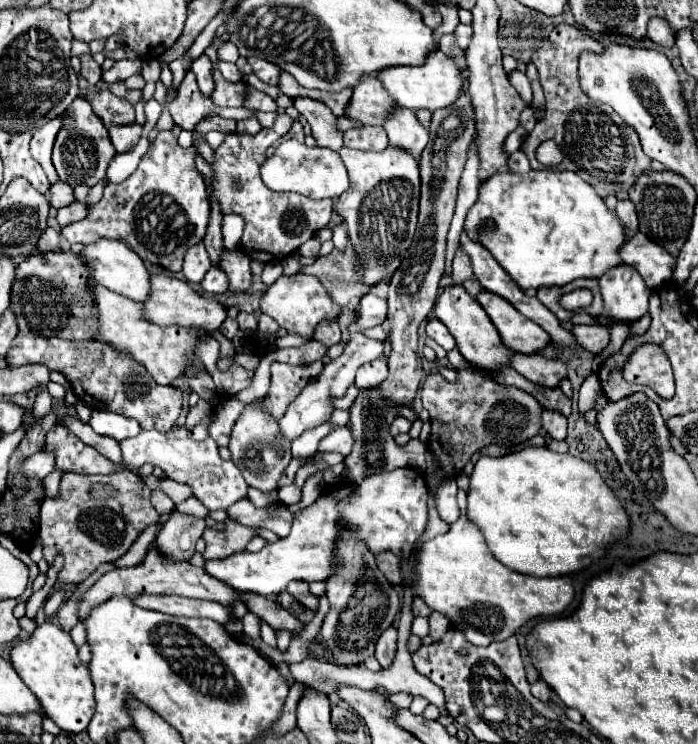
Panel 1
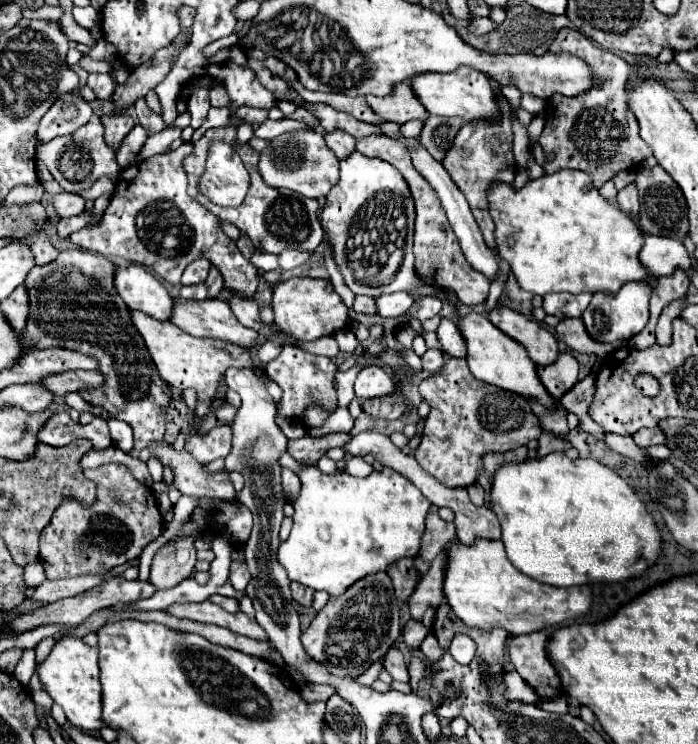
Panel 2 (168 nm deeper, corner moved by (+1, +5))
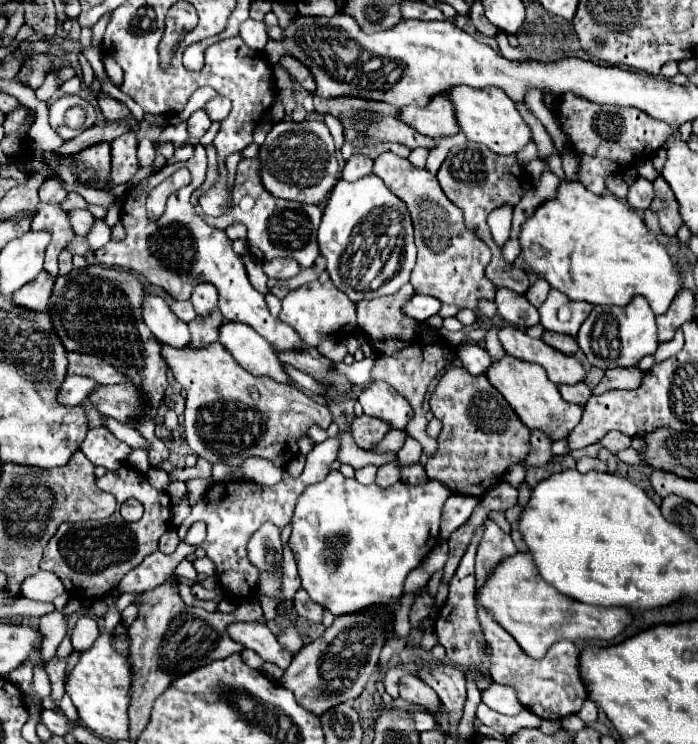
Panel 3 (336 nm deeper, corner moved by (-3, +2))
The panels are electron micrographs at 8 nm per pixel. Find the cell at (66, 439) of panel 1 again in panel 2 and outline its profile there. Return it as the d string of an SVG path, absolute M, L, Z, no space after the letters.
M161 441L161 445L155 449L155 457L173 471L171 485L179 489L181 495L189 495L197 499L211 497L219 501L235 499L235 489L227 469L211 473L185 447L177 451L173 443L167 443L167 441Z

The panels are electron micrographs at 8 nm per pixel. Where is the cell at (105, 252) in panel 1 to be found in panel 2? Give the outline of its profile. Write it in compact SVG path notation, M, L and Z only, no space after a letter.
M129 263L127 267L115 267L113 287L129 309L145 311L157 319L169 319L171 295L143 265Z

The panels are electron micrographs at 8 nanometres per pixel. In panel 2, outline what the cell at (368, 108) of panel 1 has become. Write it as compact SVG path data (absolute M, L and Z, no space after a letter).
M397 83L393 87L393 91L385 97L377 97L377 95L365 95L365 101L369 103L369 107L383 119L393 121L397 125L403 125L411 119L427 119L429 113L421 107L421 103L415 99L409 83Z

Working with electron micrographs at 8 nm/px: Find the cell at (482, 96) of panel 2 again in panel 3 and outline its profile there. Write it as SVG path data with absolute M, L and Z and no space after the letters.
M461 86L457 90L449 92L449 98L455 106L457 122L461 126L461 132L479 144L485 144L495 154L517 154L531 142L531 130L521 118L521 114L515 108L515 102L497 88L485 88L485 90L473 90L469 86Z

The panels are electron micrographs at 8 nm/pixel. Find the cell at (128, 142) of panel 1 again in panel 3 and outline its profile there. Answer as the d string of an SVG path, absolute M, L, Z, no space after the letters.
M139 140L139 148L137 148L137 158L141 166L151 166L155 162L155 148L149 140Z

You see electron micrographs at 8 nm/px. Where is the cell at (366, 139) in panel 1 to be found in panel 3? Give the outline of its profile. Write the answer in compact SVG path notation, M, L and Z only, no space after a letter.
M383 152L375 160L373 174L377 174L383 184L407 204L411 214L417 244L417 264L411 274L415 292L433 296L443 304L455 304L471 310L475 310L483 298L495 300L495 286L485 276L491 252L485 242L465 228L461 210L443 194L437 178L425 168L411 166L407 158L399 158L393 152Z

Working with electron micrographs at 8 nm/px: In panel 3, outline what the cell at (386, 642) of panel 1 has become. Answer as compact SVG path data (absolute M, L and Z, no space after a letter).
M405 676L405 678L401 678L399 694L409 704L415 704L423 712L431 714L435 718L435 728L441 728L441 722L437 716L437 712L441 710L441 702L439 702L437 694L429 686L425 686L425 682L421 682L417 676Z

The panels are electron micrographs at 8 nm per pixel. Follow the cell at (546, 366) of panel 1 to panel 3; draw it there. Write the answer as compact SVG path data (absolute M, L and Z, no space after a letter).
M581 382L581 386L559 386L559 392L561 392L565 402L579 404L579 406L585 406L587 400L591 398L591 390L583 382Z

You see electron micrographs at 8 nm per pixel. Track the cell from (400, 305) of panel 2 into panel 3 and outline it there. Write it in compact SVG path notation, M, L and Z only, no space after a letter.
M415 294L407 304L405 304L405 314L409 314L411 318L425 322L427 318L439 314L441 302L437 302L437 298L429 298L429 296L419 296Z

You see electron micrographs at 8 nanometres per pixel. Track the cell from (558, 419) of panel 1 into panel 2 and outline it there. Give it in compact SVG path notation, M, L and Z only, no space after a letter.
M543 431L541 437L539 437L539 453L537 453L537 457L547 455L547 453L553 453L553 451L565 451L569 447L571 447L569 439L559 439L553 433Z

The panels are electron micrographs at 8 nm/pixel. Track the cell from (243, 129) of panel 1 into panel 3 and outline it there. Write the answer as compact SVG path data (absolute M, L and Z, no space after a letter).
M237 152L237 154L229 154L227 158L225 158L225 164L227 164L227 170L229 172L228 175L228 186L229 189L232 189L235 181L235 170L237 170L237 164L239 164L239 160L241 160L241 154Z

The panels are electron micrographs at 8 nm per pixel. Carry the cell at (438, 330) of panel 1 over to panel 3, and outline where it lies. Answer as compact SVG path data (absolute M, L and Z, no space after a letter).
M475 344L457 346L457 356L463 362L463 368L473 376L485 374L489 364L491 364L491 358L489 358L487 350L483 350L481 346L475 346Z

